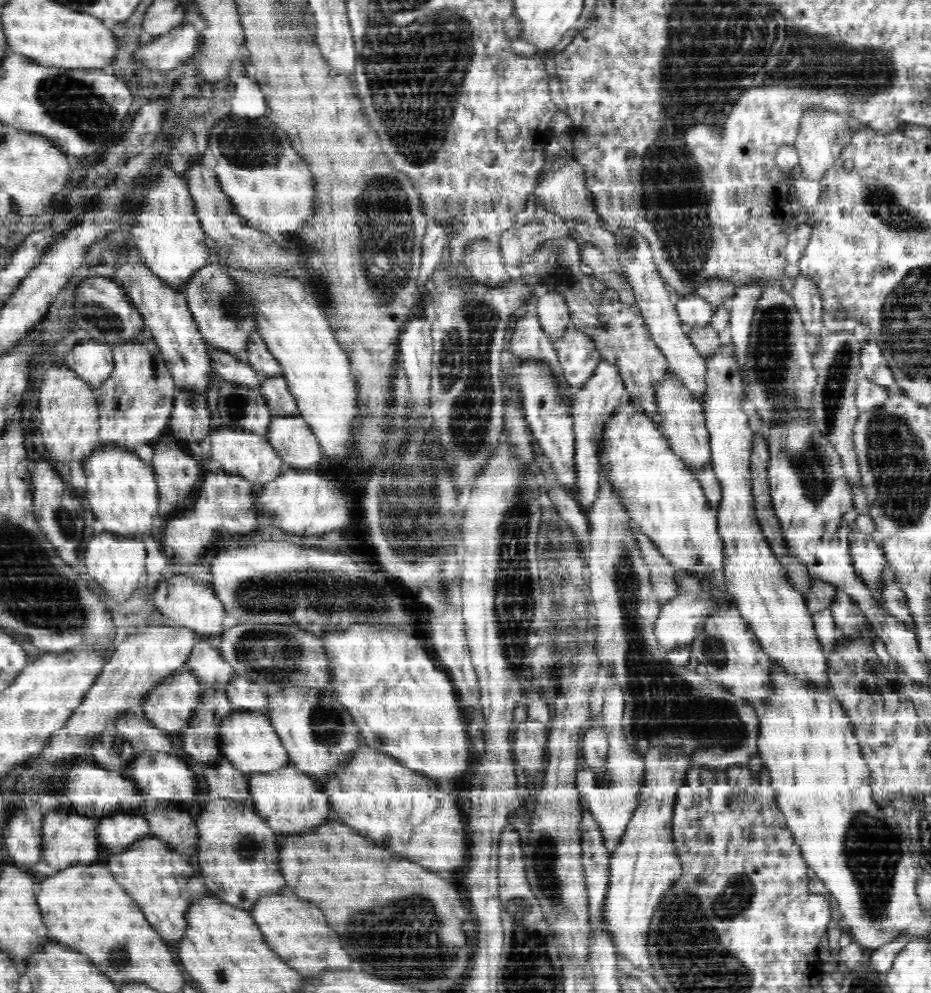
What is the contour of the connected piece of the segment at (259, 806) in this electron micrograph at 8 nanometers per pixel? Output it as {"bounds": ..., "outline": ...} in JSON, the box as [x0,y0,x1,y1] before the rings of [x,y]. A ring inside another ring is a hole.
{"bounds":[249,765,330,833],"outline":[[[293,765],[271,773],[251,773],[249,791],[256,814],[259,814],[276,832],[310,833],[319,829],[330,812],[328,795],[310,775]]]}

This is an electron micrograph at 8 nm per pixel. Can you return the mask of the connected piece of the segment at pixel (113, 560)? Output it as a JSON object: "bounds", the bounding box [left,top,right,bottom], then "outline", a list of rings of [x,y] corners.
{"bounds":[80,531,146,600],"outline":[[[108,531],[94,534],[88,539],[86,544],[86,554],[84,554],[84,562],[86,566],[80,568],[84,570],[98,584],[100,588],[106,590],[106,594],[114,600],[128,600],[130,594],[136,590],[138,586],[138,578],[146,572],[144,561],[146,558],[146,547],[142,544],[142,539],[138,538],[116,538],[114,534],[108,534]]]}

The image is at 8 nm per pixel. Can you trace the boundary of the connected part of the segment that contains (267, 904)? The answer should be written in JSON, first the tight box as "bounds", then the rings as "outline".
{"bounds":[249,894,350,976],"outline":[[[272,894],[260,897],[260,900],[249,910],[256,921],[264,942],[274,950],[288,966],[300,970],[302,976],[314,976],[324,970],[348,970],[350,956],[342,948],[336,932],[326,924],[324,914],[296,896]]]}

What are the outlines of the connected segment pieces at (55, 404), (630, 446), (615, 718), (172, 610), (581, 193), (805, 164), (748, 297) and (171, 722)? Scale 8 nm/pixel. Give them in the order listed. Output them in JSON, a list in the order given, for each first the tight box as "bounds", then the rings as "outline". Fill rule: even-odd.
[{"bounds":[37,364,100,462],"outline":[[[52,364],[46,368],[37,394],[40,430],[48,452],[60,462],[84,462],[100,446],[99,403],[95,391],[71,369]]]},{"bounds":[599,398,726,584],"outline":[[[626,398],[604,426],[599,450],[601,476],[611,484],[619,501],[626,509],[634,527],[641,529],[657,546],[661,558],[666,558],[675,570],[685,570],[700,579],[708,579],[722,584],[726,546],[719,537],[719,517],[710,506],[703,486],[698,482],[694,470],[690,470],[669,445],[660,424],[636,409],[636,405]]]},{"bounds":[575,678,645,854],"outline":[[[610,678],[606,688],[606,702],[604,702],[604,722],[608,730],[608,742],[610,742],[610,752],[604,758],[605,770],[602,776],[596,776],[592,768],[586,765],[578,771],[575,784],[579,790],[579,805],[583,810],[590,811],[598,821],[609,854],[612,854],[627,833],[628,823],[640,804],[641,788],[645,778],[645,760],[630,750],[630,746],[626,744],[627,737],[623,734],[624,707],[625,700],[622,698],[622,692]]]},{"bounds":[152,576,227,634],"outline":[[[173,576],[166,582],[160,582],[152,594],[152,604],[166,617],[172,618],[176,622],[174,626],[188,626],[198,634],[220,634],[222,621],[227,616],[215,591],[190,576]]]},{"bounds":[533,158,604,227],"outline":[[[574,158],[567,160],[567,163],[556,171],[545,172],[533,193],[535,204],[542,204],[542,208],[550,214],[557,214],[570,222],[586,223],[592,227],[604,224],[595,211],[594,197],[586,188],[582,165]]]},{"bounds":[794,109,852,182],"outline":[[[807,109],[807,112],[800,117],[799,131],[794,144],[799,154],[802,175],[819,182],[826,171],[840,158],[840,152],[844,150],[844,146],[848,146],[852,134],[843,114],[834,113],[830,109]]]},{"bounds":[723,281,767,372],"outline":[[[764,281],[755,282],[755,285],[738,287],[736,294],[732,298],[728,298],[723,304],[726,311],[730,313],[729,339],[732,341],[735,358],[741,364],[740,370],[742,372],[748,358],[749,336],[753,317],[758,300],[760,300],[766,288],[767,285],[764,284]]]},{"bounds":[140,672,202,733],"outline":[[[182,672],[168,678],[168,682],[160,684],[158,689],[154,688],[143,698],[140,709],[144,709],[144,716],[156,728],[168,730],[168,733],[180,732],[188,726],[196,706],[201,705],[202,690],[198,678],[194,678],[191,672]]]}]

